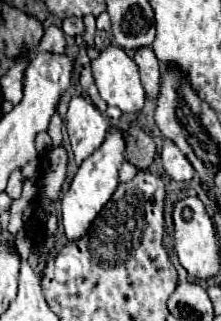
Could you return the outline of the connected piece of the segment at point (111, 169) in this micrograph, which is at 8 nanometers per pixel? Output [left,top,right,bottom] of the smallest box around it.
[62,128,124,242]

